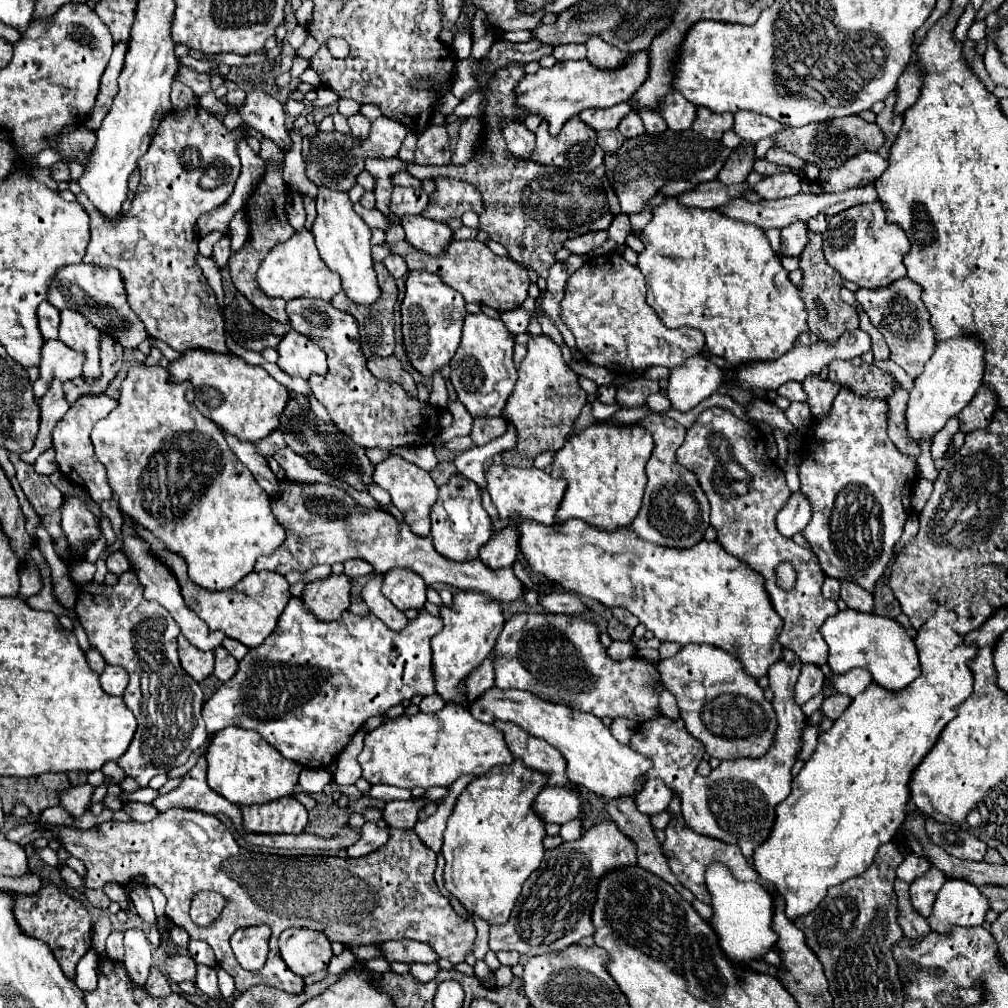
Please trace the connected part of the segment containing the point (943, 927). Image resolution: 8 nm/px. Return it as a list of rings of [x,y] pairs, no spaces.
[[[947,880],[935,896],[933,912],[927,918],[933,932],[947,936],[953,926],[981,926],[989,910],[979,888],[965,880]]]

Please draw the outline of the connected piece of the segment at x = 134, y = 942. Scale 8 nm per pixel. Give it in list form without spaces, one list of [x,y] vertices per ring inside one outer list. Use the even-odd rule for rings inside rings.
[[[143,930],[125,932],[125,958],[123,958],[131,988],[143,988],[151,968],[151,948]]]

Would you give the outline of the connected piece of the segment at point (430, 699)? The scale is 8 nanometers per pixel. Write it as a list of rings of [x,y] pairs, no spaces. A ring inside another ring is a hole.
[[[431,694],[431,696],[425,696],[425,698],[421,700],[419,708],[421,708],[423,712],[435,712],[435,710],[439,710],[443,704],[445,704],[445,702],[439,698],[439,694]]]

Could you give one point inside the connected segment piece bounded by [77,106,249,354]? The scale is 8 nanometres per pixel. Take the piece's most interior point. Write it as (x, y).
(192, 164)

